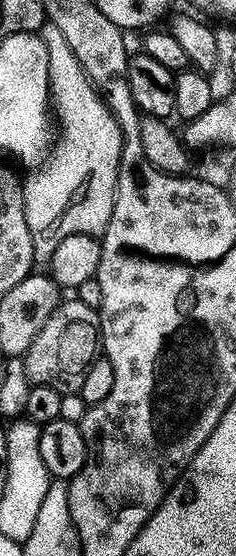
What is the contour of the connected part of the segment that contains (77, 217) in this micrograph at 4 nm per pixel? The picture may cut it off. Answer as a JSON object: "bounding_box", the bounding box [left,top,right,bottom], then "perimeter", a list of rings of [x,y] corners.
{"bounding_box":[25,21,122,241],"perimeter":[[[43,21],[38,33],[48,50],[50,108],[56,117],[56,139],[41,167],[31,171],[30,184],[28,180],[25,198],[30,235],[54,236],[59,241],[73,232],[98,234],[112,214],[122,132],[56,24]]]}

